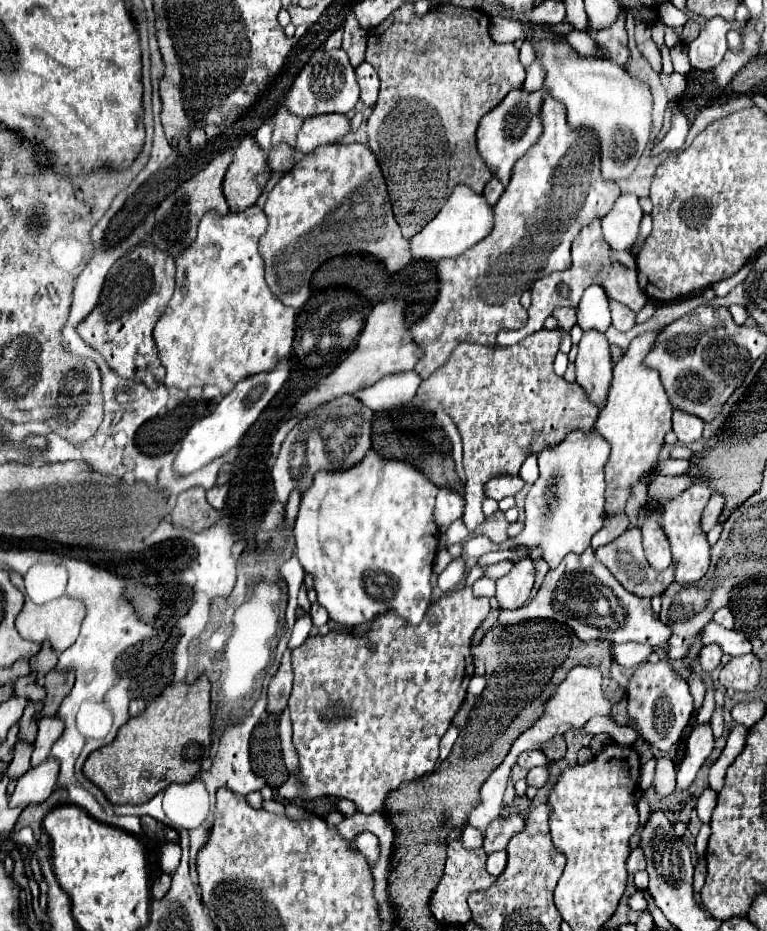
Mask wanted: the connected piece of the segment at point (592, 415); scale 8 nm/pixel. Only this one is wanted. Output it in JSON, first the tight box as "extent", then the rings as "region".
{"extent":[417,307,597,533],"region":[[[561,307],[553,312],[561,331],[537,331],[527,339],[519,341],[511,347],[483,347],[475,343],[459,343],[445,365],[441,365],[429,379],[425,379],[417,389],[417,399],[437,399],[443,405],[443,411],[453,419],[457,431],[463,439],[463,467],[467,475],[465,483],[465,515],[463,521],[473,533],[483,521],[485,515],[481,511],[481,501],[485,499],[485,483],[497,475],[517,475],[519,467],[529,455],[539,455],[547,447],[555,447],[573,431],[591,431],[597,419],[597,405],[589,399],[585,389],[579,383],[569,383],[563,377],[557,377],[553,371],[553,359],[559,351],[559,339],[570,332],[577,323],[576,309]]]}

